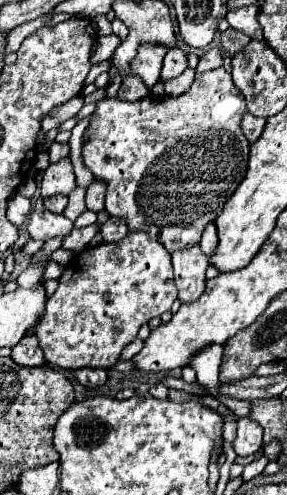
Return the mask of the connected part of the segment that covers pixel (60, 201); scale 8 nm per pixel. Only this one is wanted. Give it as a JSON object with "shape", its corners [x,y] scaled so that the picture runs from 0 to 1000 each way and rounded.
{"shape":[[[181,396],[181,400],[160,400],[153,404],[153,420],[188,428],[188,432],[216,432],[223,420],[237,412],[237,400],[230,396]]]}

